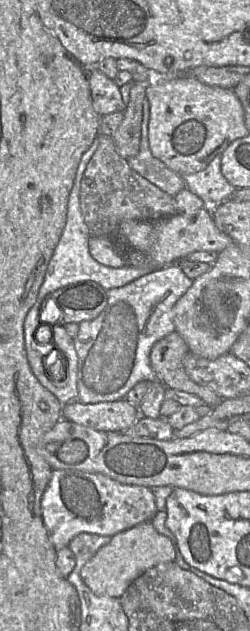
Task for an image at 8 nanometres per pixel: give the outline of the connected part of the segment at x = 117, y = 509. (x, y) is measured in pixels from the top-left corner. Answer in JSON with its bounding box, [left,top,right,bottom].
[41,469,158,550]

